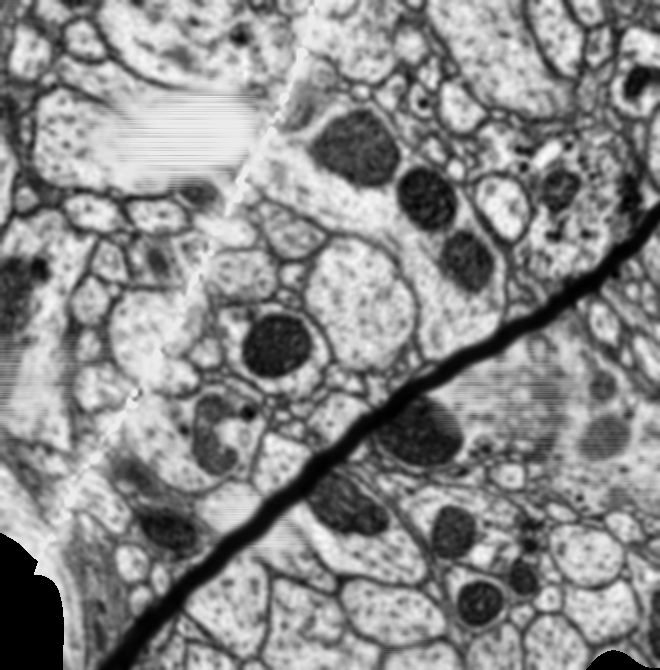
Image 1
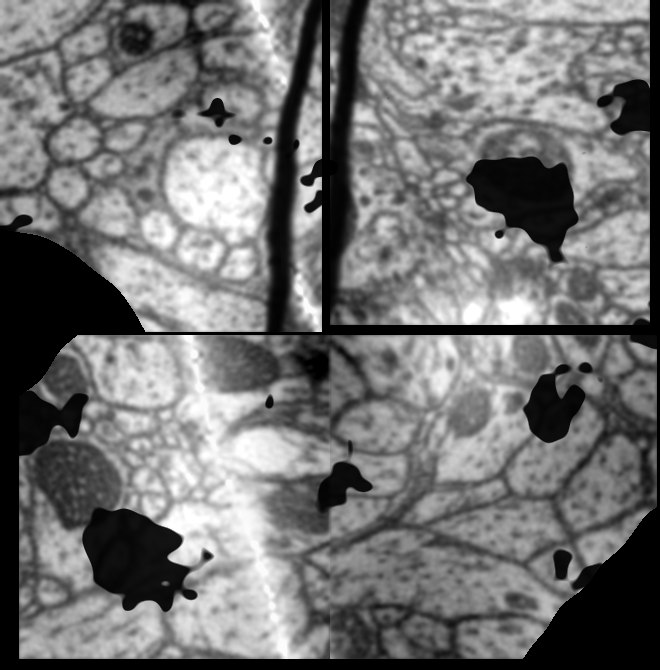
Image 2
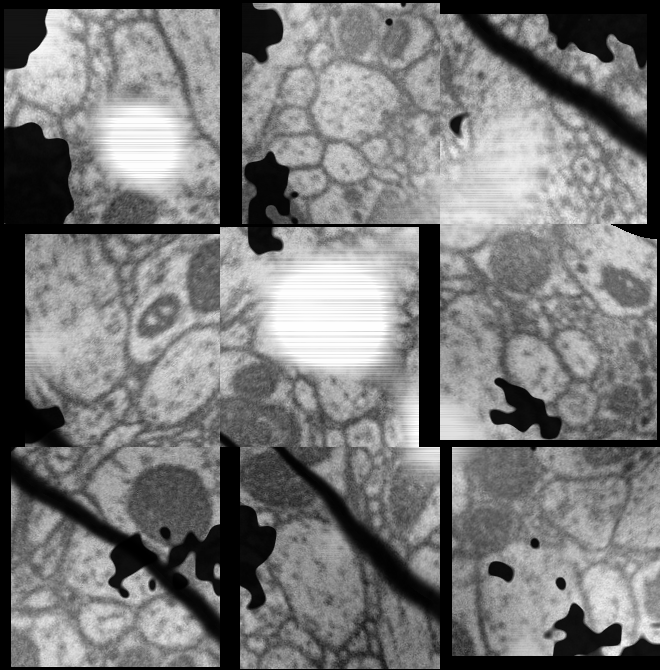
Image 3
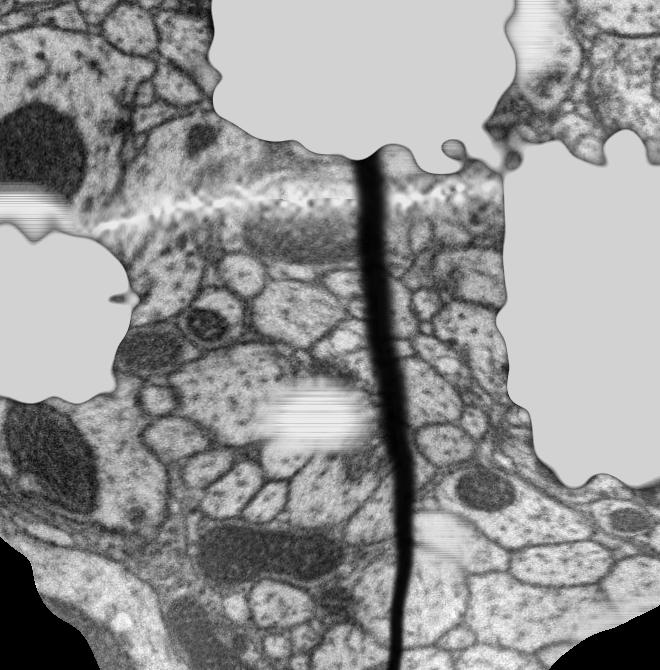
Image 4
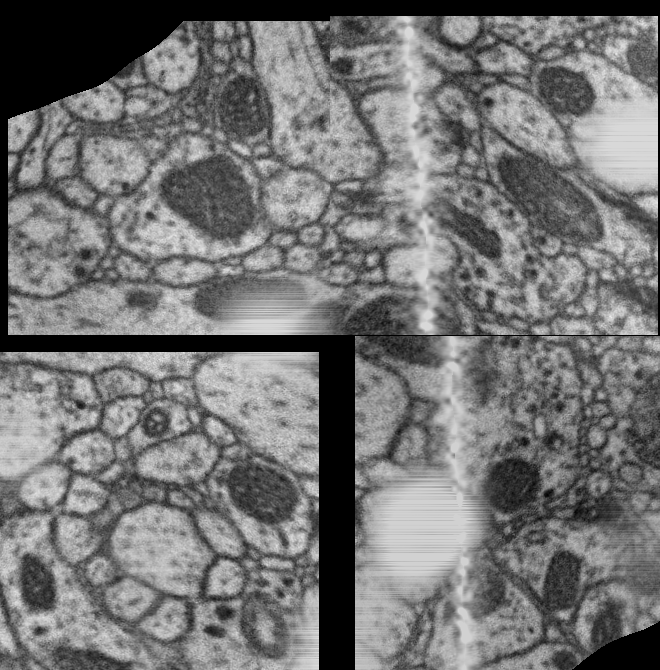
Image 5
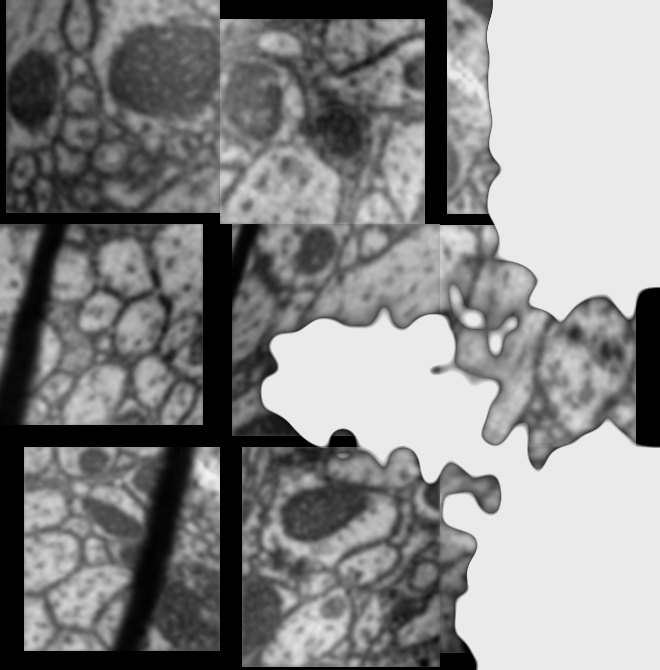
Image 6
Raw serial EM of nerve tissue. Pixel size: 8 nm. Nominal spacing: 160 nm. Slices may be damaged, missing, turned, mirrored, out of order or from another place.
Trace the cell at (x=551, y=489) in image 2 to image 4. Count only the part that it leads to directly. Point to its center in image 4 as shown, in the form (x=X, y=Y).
(x=581, y=561)

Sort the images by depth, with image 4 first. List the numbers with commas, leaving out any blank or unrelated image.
4, 3, 1, 5, 6, 2

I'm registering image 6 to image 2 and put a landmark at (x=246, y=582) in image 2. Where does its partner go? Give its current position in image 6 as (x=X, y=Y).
(x=425, y=308)

